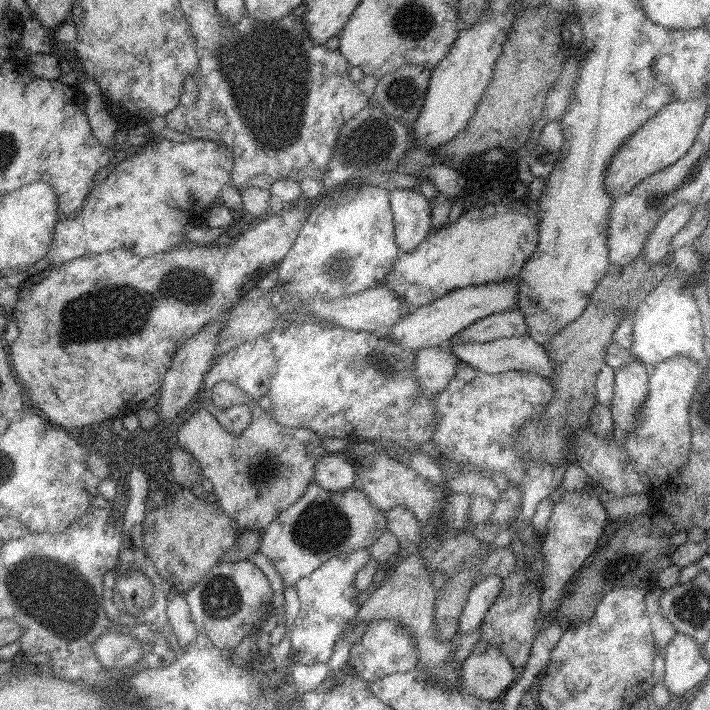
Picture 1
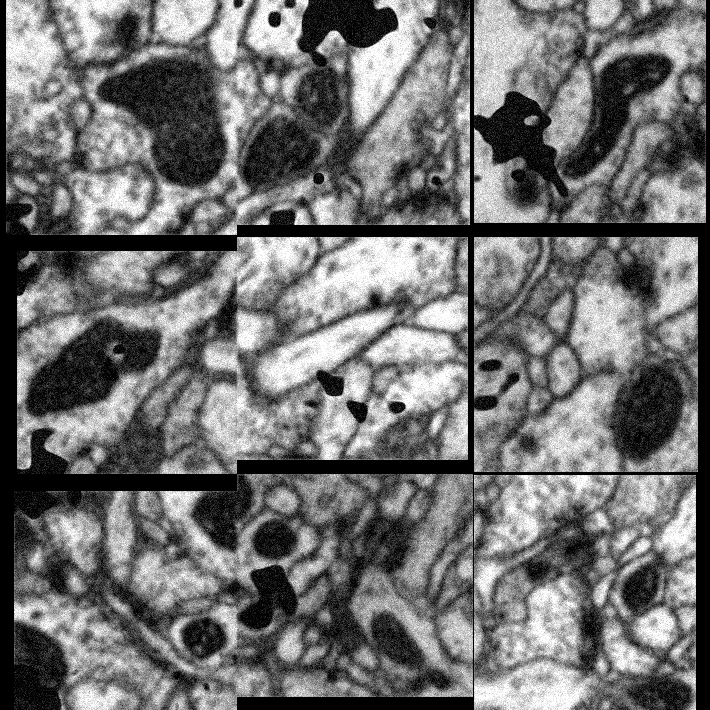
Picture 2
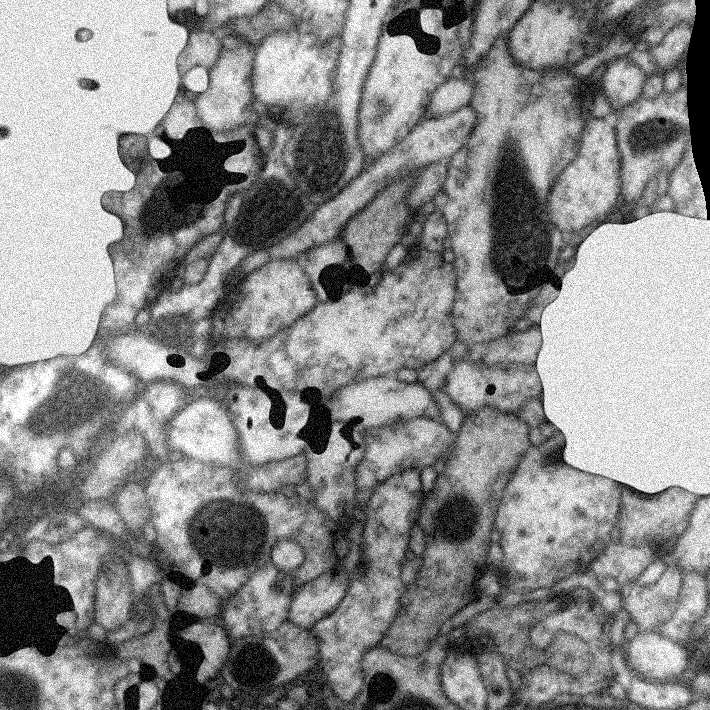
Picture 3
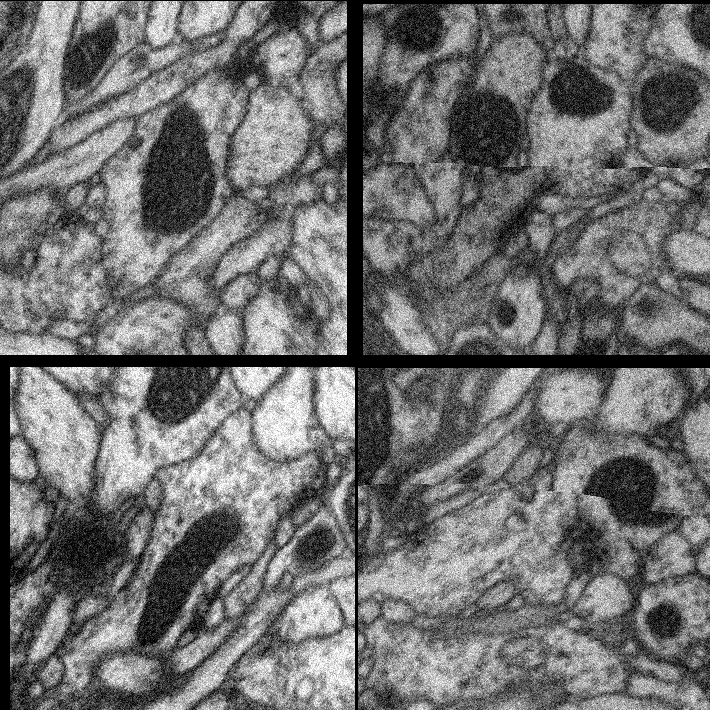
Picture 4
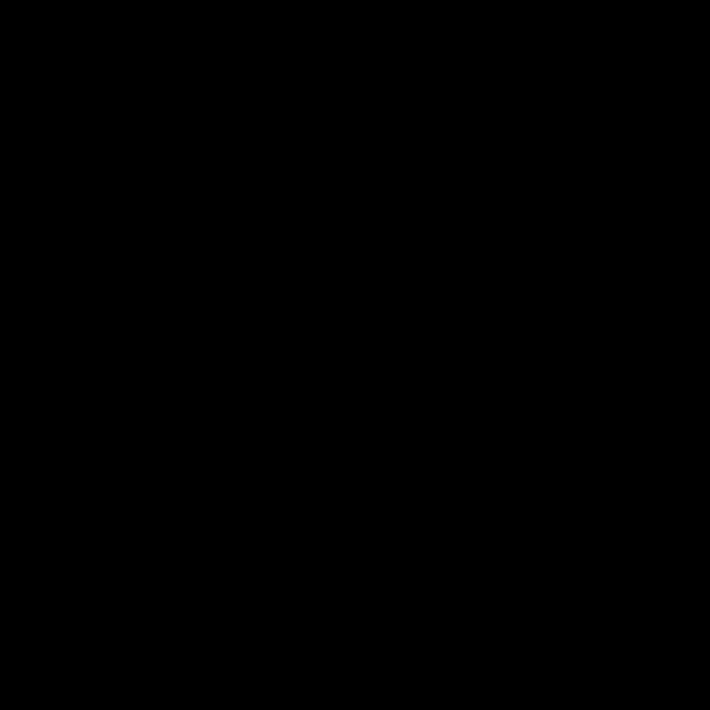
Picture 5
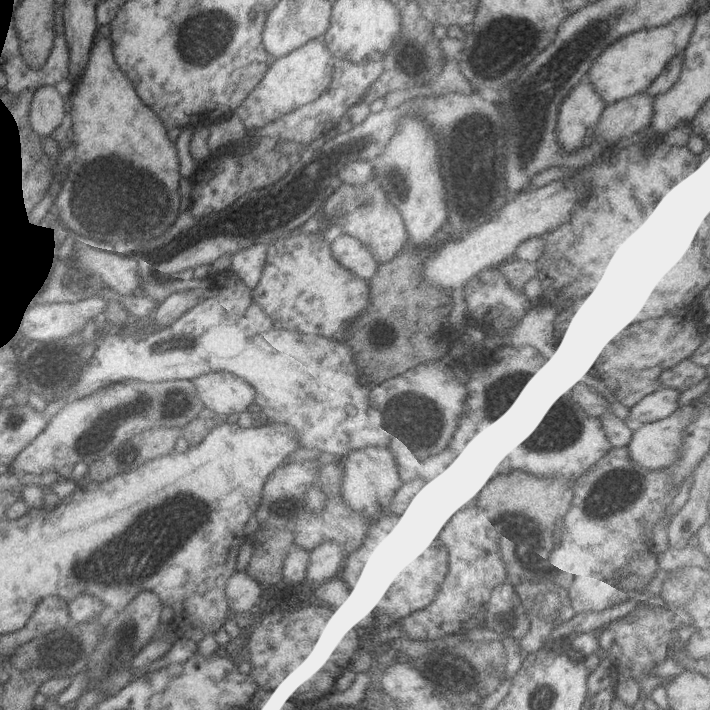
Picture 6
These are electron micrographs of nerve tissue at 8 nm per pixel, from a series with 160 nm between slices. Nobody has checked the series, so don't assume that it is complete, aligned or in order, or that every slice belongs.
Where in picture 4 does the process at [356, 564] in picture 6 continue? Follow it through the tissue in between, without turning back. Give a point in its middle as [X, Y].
[393, 190]

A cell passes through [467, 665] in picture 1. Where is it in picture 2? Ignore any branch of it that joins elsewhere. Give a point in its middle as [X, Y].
[456, 624]

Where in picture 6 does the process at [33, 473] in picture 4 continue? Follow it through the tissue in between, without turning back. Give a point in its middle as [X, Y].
[50, 108]

